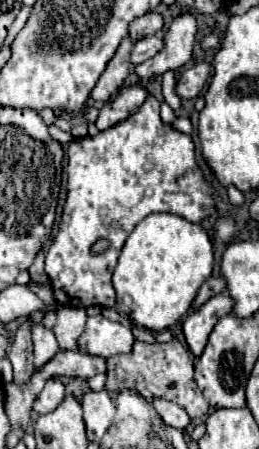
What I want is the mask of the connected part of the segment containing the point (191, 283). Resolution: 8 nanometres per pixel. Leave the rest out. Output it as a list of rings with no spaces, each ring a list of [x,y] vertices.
[[[149,214],[127,238],[113,272],[115,310],[151,332],[167,330],[187,314],[211,270],[213,246],[199,224],[191,224],[177,214]]]

